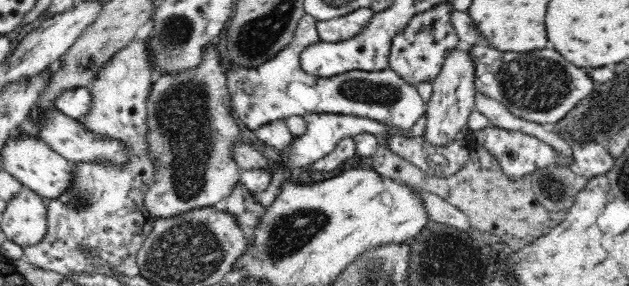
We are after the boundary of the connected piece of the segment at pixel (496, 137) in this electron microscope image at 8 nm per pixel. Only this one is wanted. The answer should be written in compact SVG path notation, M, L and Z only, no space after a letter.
M486 126L482 130L473 131L470 136L480 146L494 153L494 157L500 161L504 175L513 182L525 175L532 175L537 169L549 165L570 165L573 160L559 156L557 151L531 134L524 134L519 130L504 130L498 127Z

